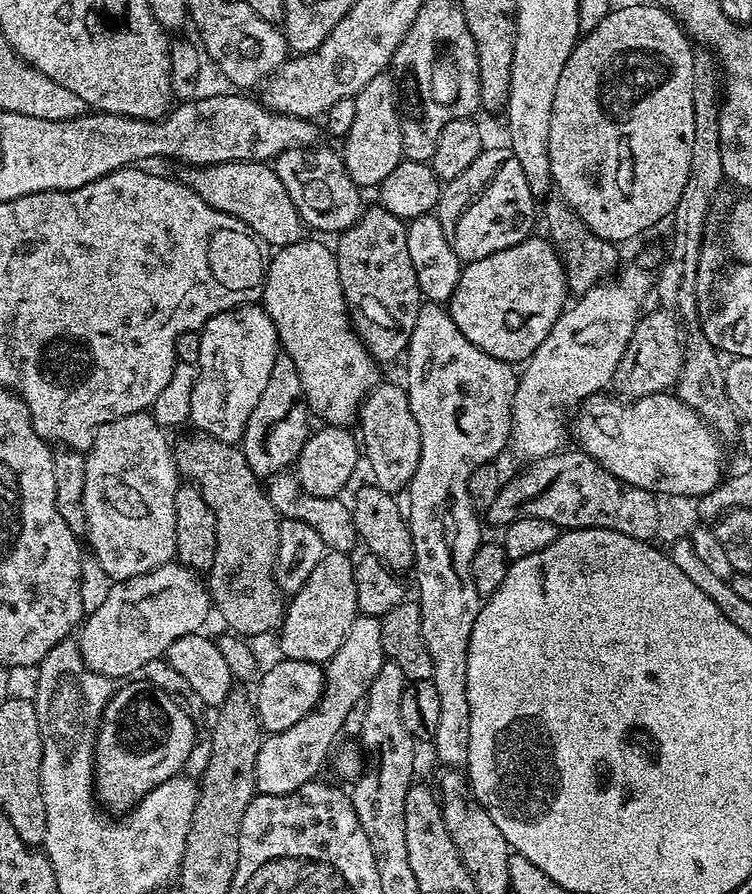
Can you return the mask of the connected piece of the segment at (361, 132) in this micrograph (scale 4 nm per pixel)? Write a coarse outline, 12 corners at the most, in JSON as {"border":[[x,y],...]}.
{"border":[[379,72],[354,97],[342,159],[361,190],[405,159],[398,85]]}

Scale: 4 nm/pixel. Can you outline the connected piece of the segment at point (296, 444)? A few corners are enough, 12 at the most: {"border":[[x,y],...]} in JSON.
{"border":[[280,351],[246,422],[246,462],[269,478],[295,465],[310,409]]}

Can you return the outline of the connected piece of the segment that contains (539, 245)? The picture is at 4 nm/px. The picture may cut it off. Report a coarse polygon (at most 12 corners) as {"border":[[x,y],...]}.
{"border":[[533,234],[467,261],[446,301],[478,350],[527,361],[569,299]]}

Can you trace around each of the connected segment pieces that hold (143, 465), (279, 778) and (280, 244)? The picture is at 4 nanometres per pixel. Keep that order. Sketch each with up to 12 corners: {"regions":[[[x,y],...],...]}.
{"regions":[[[147,411],[85,455],[86,544],[109,581],[173,563],[173,445]],[[358,614],[324,666],[316,710],[261,741],[259,795],[320,774],[385,659]],[[271,163],[192,166],[186,183],[279,250],[305,239]]]}

